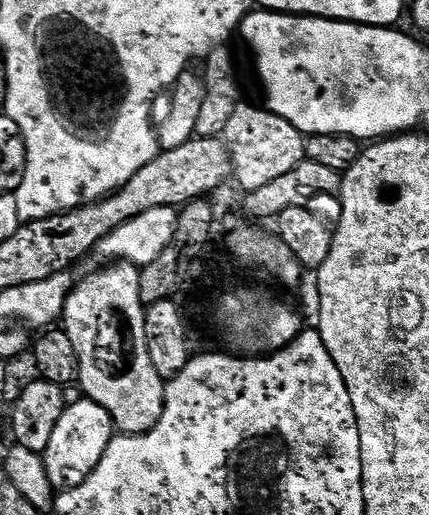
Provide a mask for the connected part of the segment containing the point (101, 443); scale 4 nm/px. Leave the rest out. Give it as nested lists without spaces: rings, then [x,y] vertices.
[[[78,397],[75,403],[73,400],[67,405],[60,421],[56,421],[56,429],[48,440],[48,449],[42,455],[55,492],[61,493],[76,485],[84,485],[84,481],[93,476],[96,465],[100,465],[100,457],[104,457],[115,434],[114,419],[104,405],[96,405],[96,401],[85,397]]]

